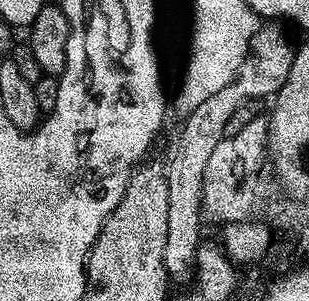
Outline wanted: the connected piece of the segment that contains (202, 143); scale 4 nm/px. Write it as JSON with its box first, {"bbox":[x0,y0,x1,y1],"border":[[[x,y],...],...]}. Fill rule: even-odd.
{"bbox":[164,22,293,281],"border":[[[268,22],[265,26],[257,27],[252,35],[246,58],[238,70],[236,78],[228,86],[222,86],[218,94],[206,98],[198,110],[183,117],[184,125],[176,136],[176,145],[166,159],[164,177],[168,187],[168,217],[166,218],[166,250],[164,265],[173,281],[184,280],[193,275],[196,267],[196,251],[199,250],[200,216],[204,202],[204,175],[206,162],[210,162],[210,154],[214,154],[214,146],[225,139],[223,130],[237,111],[245,107],[247,100],[260,100],[263,96],[275,97],[276,91],[286,82],[290,74],[293,45],[284,44],[284,32],[279,23]]]}

